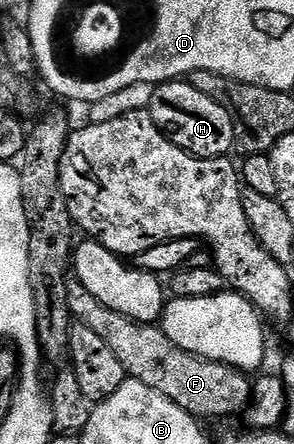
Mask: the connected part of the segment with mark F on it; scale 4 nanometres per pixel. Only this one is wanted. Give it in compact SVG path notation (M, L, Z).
M74 276L68 277L67 291L72 319L85 324L85 328L93 328L93 332L109 344L117 360L121 360L121 368L125 368L128 378L149 384L149 388L161 392L161 396L167 396L197 420L231 418L234 414L242 415L250 406L253 382L244 371L224 362L210 362L208 358L185 352L177 348L177 344L173 344L173 340L169 340L167 333L158 325L138 322L121 316L121 312L105 308L93 300L89 292L85 292Z

